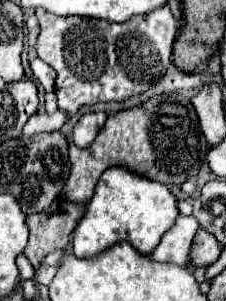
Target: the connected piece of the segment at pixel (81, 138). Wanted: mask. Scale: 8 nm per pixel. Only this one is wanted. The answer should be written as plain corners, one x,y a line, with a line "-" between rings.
95,112
95,114
85,114
73,128
73,142
79,148
89,148
93,140
97,138
97,132
105,126
107,114
105,112

